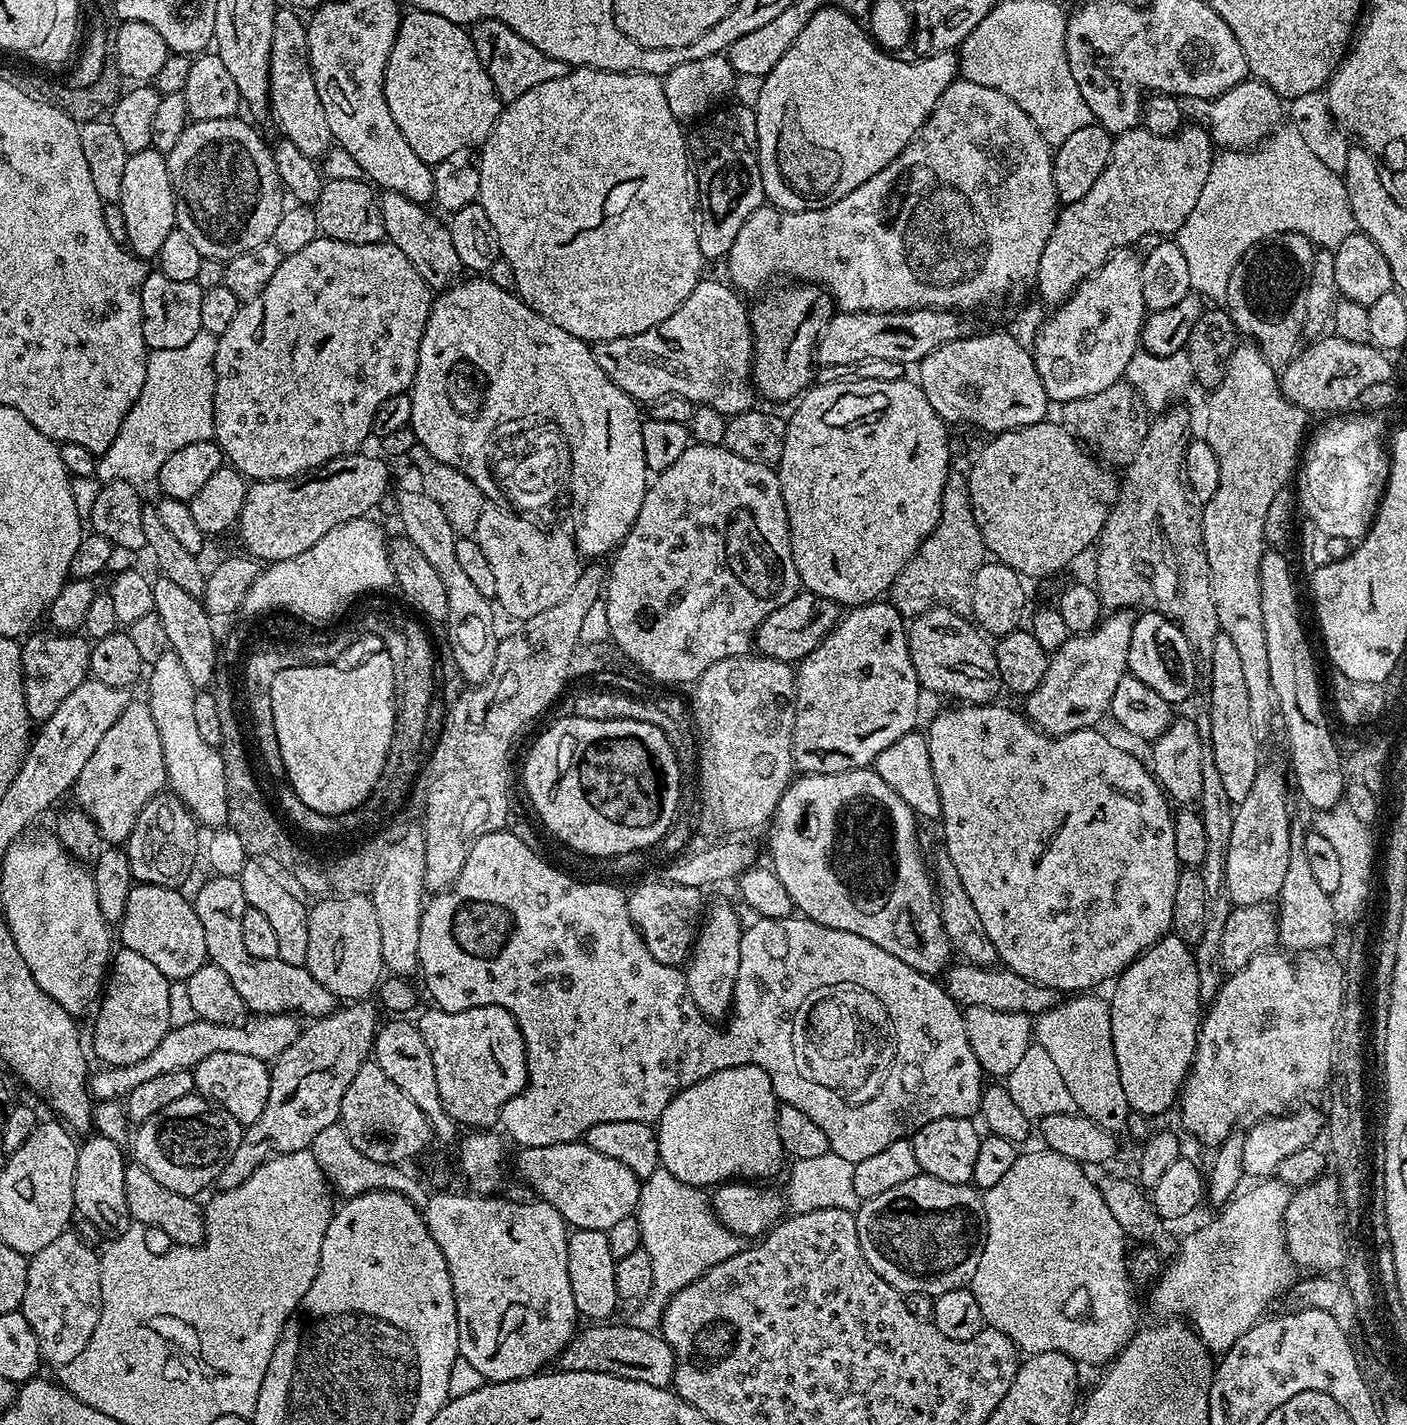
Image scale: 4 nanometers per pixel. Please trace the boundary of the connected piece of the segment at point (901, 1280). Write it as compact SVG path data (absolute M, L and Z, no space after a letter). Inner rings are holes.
M921 1174L891 1190L885 1190L878 1194L878 1198L863 1201L855 1209L854 1215L858 1226L858 1242L870 1270L874 1270L878 1278L898 1291L905 1294L921 1292L935 1298L950 1290L971 1285L988 1233L984 1197L971 1183L942 1182L942 1178Z

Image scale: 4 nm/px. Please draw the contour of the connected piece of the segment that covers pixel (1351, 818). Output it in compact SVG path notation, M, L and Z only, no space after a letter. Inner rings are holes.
M1343 802L1335 804L1332 808L1317 811L1315 816L1315 832L1322 834L1322 838L1332 843L1340 859L1342 875L1338 890L1331 892L1337 925L1356 924L1363 918L1364 911L1372 900L1372 863L1376 860L1376 840L1372 837L1373 829L1366 822L1359 820Z

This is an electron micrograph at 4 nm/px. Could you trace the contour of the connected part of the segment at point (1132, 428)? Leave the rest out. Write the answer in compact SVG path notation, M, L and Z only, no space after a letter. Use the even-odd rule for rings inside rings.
M1127 382L1106 386L1106 390L1098 390L1098 394L1086 398L1063 401L1061 408L1064 409L1058 416L1069 433L1075 434L1085 445L1093 444L1112 466L1127 466L1134 460L1150 425L1150 409L1138 390Z

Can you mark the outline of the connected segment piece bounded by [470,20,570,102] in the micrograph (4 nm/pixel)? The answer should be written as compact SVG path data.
M480 20L477 24L471 25L470 31L474 50L478 50L478 58L486 70L486 74L490 74L490 82L494 82L494 90L500 96L501 101L507 102L518 98L522 94L526 94L526 90L530 90L542 82L562 78L570 71L569 64L558 62L554 58L542 54L542 50L538 50L538 46L530 46L530 42L526 42L526 38L514 34L514 30L510 30L510 26L497 20Z

